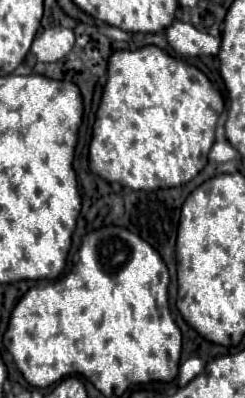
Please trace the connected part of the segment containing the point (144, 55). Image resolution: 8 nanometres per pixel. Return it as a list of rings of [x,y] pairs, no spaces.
[[[144,46],[138,50],[116,50],[110,60],[108,60],[108,80],[104,84],[104,92],[100,98],[100,106],[96,112],[96,120],[92,126],[92,140],[90,140],[90,150],[88,150],[88,166],[94,174],[102,176],[108,182],[118,182],[122,186],[128,186],[132,190],[158,190],[158,188],[172,188],[172,186],[182,186],[184,182],[190,182],[208,162],[208,152],[214,144],[214,130],[216,130],[216,122],[218,116],[224,110],[224,100],[220,96],[220,92],[210,84],[210,80],[194,66],[176,60],[172,56],[168,56],[164,50],[160,50],[158,46]]]

